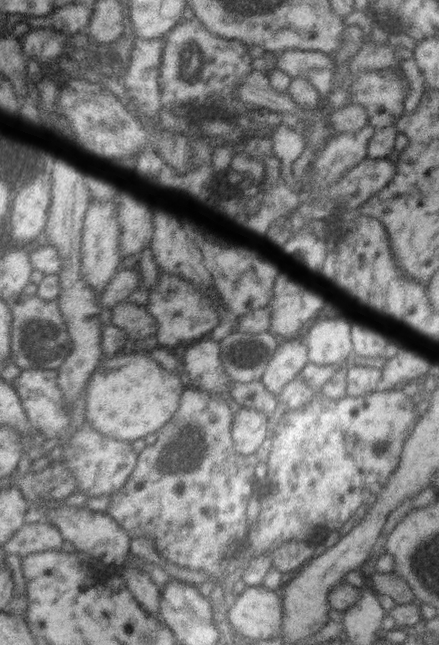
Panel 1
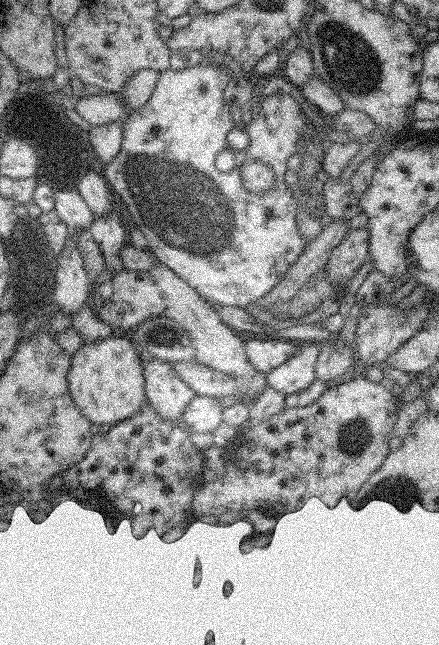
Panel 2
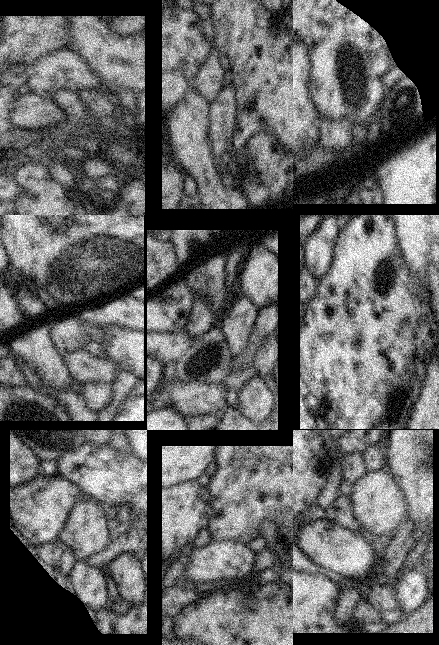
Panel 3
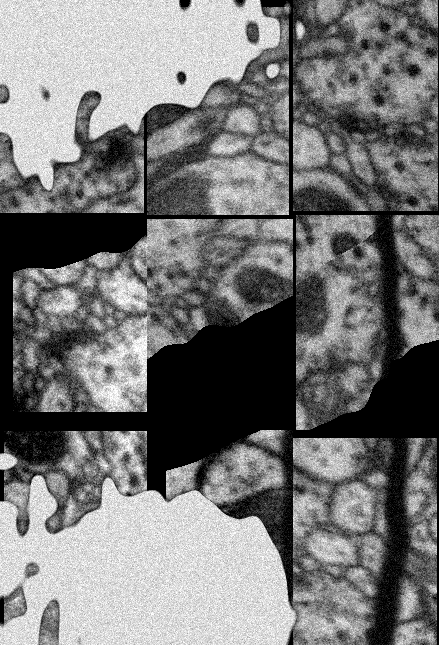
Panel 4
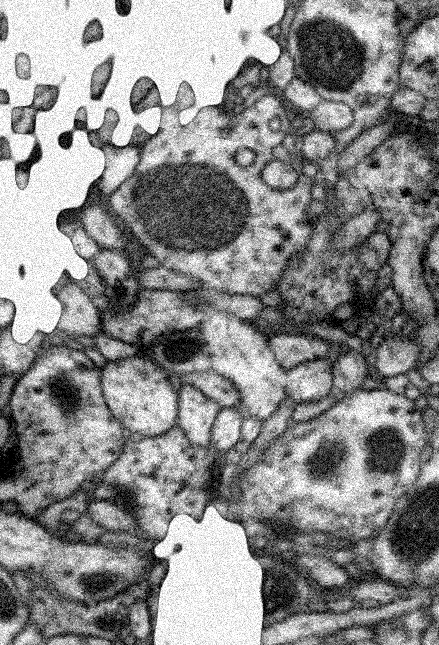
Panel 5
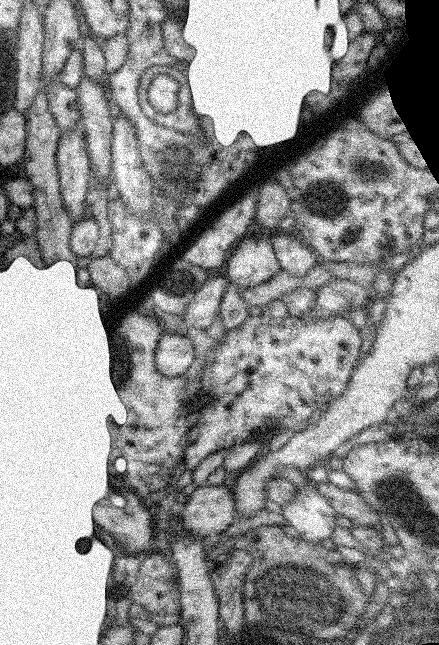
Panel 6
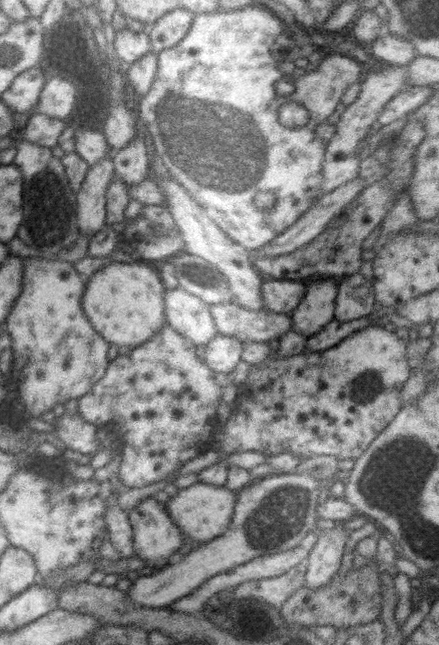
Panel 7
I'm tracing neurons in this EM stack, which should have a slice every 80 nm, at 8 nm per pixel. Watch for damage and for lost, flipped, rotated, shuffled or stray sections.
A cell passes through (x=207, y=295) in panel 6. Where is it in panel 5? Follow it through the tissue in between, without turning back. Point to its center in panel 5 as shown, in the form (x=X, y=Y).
(x=290, y=349)

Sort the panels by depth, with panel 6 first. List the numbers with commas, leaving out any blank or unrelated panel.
6, 1, 3, 4, 7, 2, 5

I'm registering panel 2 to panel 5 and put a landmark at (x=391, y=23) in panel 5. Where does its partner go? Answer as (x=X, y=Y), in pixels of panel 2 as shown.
(x=410, y=43)

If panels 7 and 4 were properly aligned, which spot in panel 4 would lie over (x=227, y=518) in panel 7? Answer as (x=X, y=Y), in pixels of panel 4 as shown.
(x=303, y=163)

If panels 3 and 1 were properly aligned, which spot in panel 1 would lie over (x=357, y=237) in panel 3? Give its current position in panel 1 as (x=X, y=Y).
(x=388, y=403)

